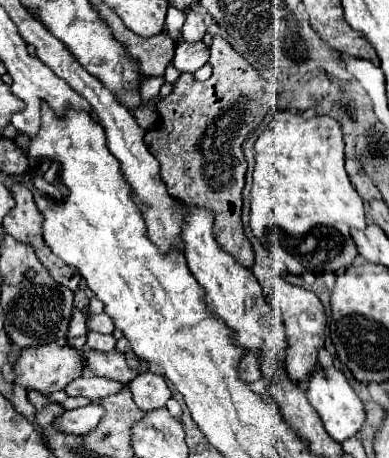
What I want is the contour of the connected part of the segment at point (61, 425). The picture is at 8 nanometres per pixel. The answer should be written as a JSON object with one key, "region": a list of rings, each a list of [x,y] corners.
{"region":[[[89,404],[89,406],[77,408],[77,410],[67,410],[53,420],[53,428],[57,432],[63,432],[63,434],[81,436],[99,424],[101,414],[103,414],[103,410],[97,404]]]}

